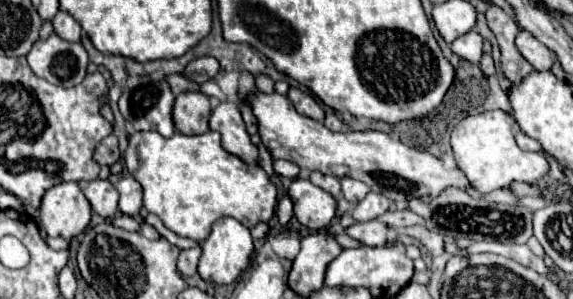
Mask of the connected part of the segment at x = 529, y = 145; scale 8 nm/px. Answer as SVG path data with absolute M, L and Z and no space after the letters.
M514 125L514 137L516 137L516 143L518 143L520 149L524 149L524 151L542 151L542 145L536 139L526 137L516 125Z

